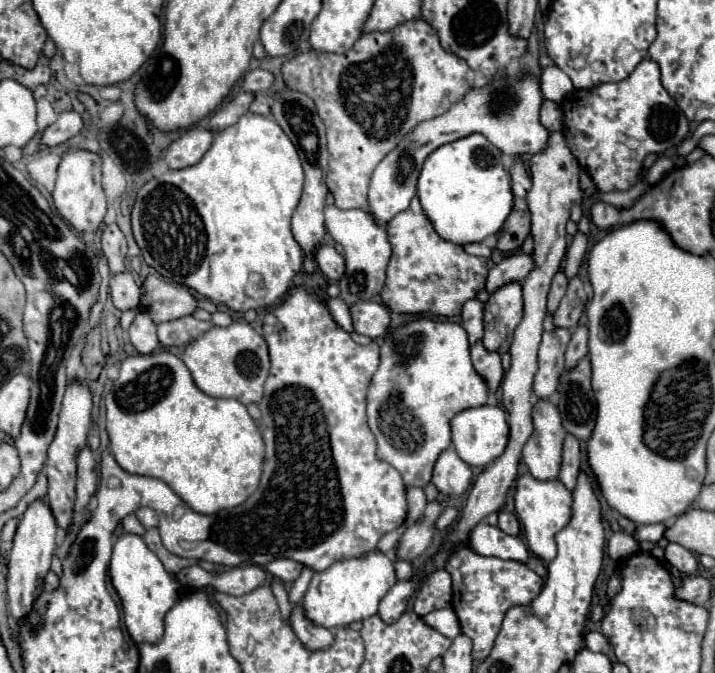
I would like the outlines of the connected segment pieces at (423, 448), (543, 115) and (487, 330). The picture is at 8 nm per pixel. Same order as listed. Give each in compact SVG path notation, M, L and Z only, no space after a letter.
M418 319L404 327L394 329L380 349L380 367L372 377L366 399L368 427L378 443L376 451L378 459L398 469L406 487L424 487L426 483L430 483L432 467L438 455L452 445L450 433L452 417L464 409L486 405L486 399L488 399L488 385L472 367L468 335L458 323Z
M544 99L540 105L540 123L550 131L562 131L562 111L558 109L558 103Z
M508 283L494 291L484 305L484 337L488 351L508 353L514 329L522 319L522 289L520 283Z

